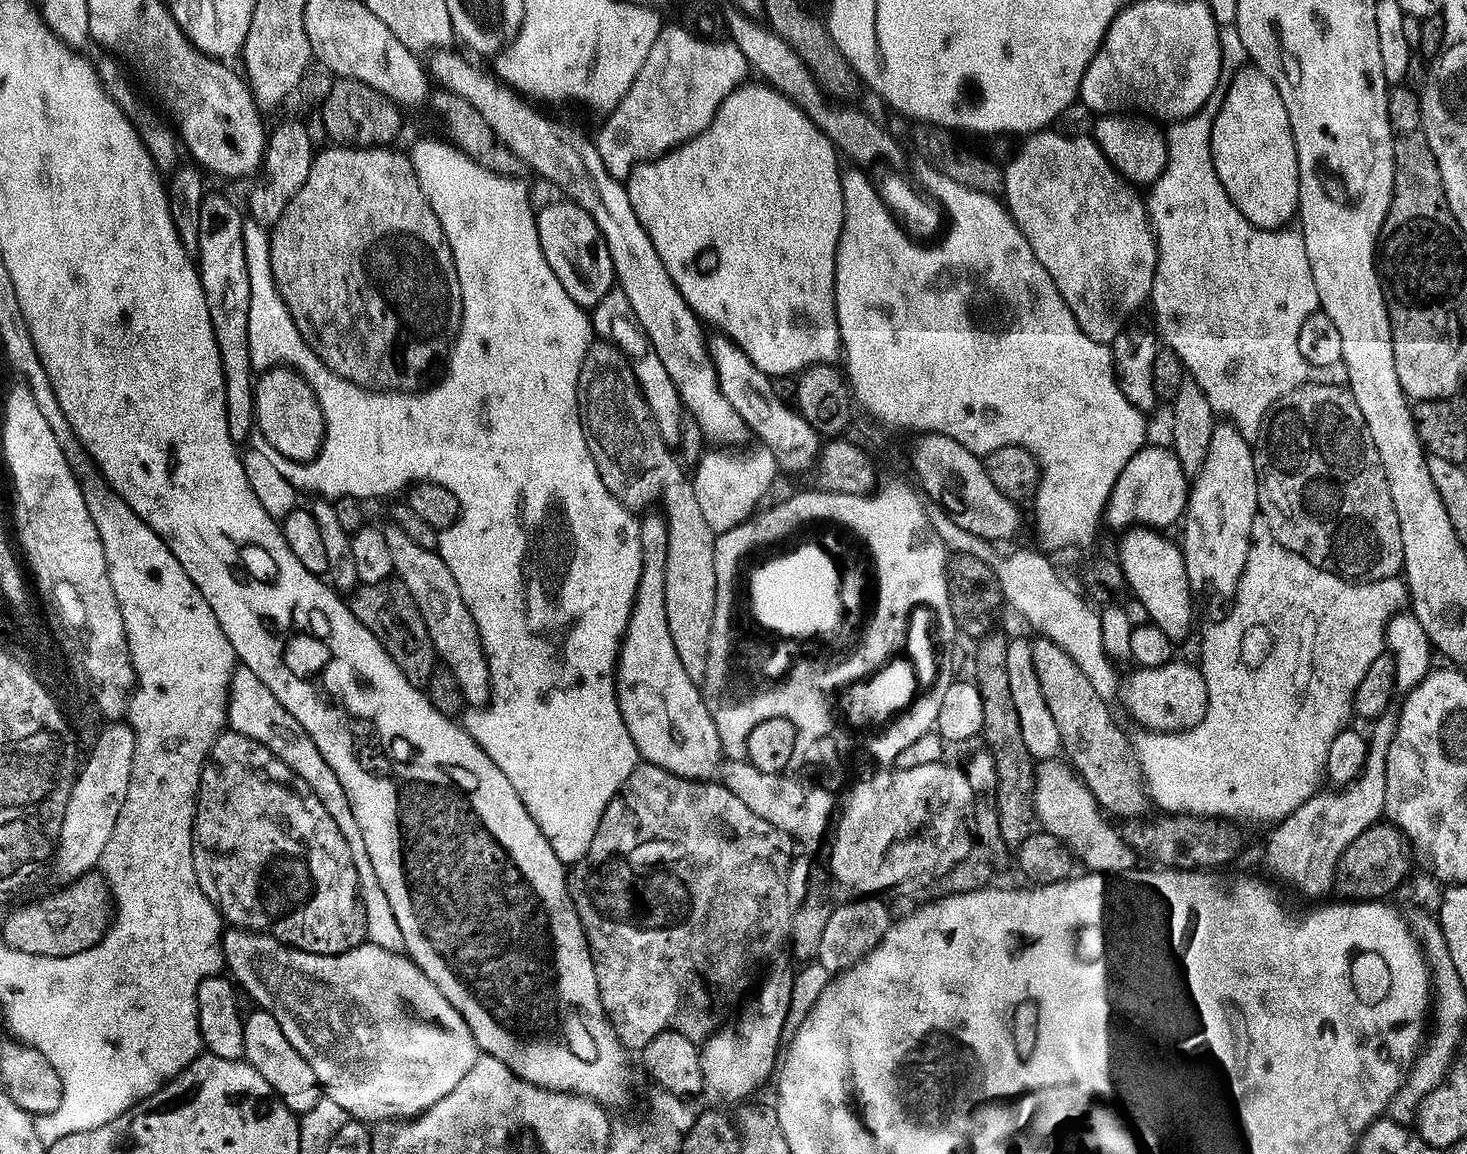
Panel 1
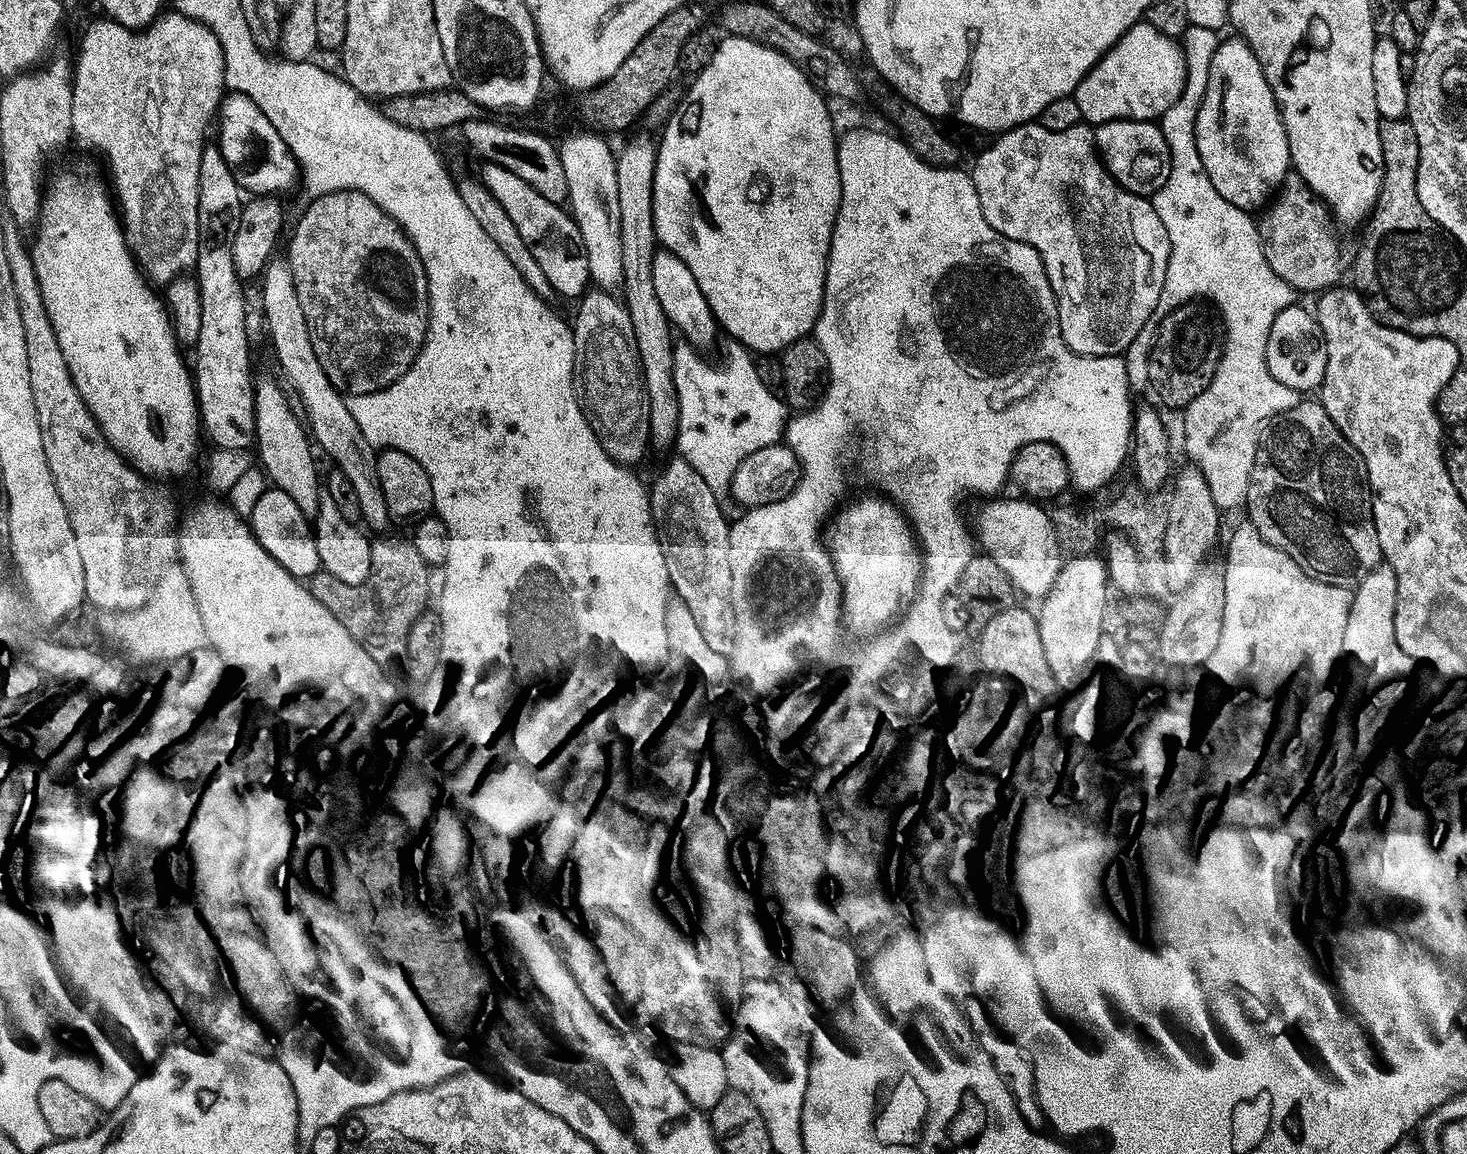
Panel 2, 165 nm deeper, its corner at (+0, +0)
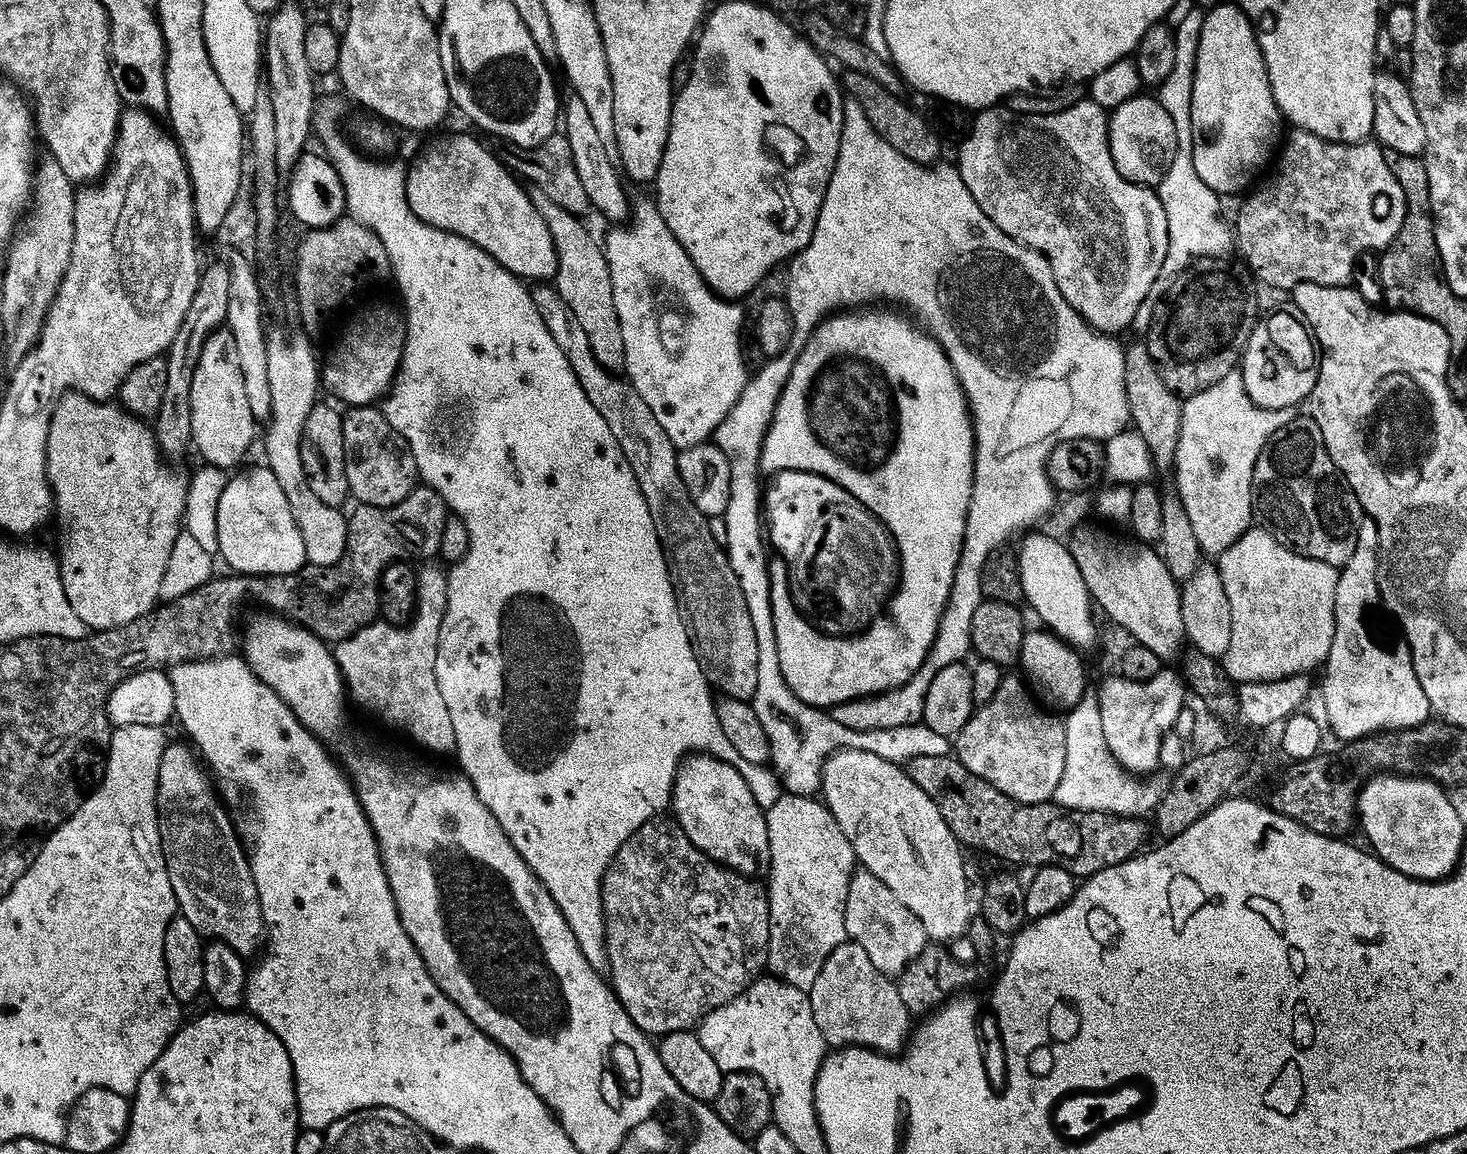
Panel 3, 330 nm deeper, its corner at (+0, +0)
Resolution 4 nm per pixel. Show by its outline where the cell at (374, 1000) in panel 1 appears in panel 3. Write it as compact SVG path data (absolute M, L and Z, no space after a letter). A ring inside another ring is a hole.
M165 743L158 774L156 817L160 845L166 862L166 874L174 890L179 915L184 916L186 922L190 922L190 926L194 926L194 930L200 932L201 937L209 941L220 940L243 958L248 958L256 947L261 947L262 937L266 932L264 919L260 917L258 890L254 886L252 867L248 864L246 848L241 837L240 840L236 837L236 828L232 825L227 810L212 793L213 781L208 781L204 777L205 769L197 753L187 743L184 744Z

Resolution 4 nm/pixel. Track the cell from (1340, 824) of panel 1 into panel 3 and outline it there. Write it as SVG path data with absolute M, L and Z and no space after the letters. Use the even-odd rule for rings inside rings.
M1367 518L1361 519L1356 527L1356 549L1348 563L1339 569L1334 590L1334 636L1330 642L1328 659L1322 665L1324 672L1324 716L1332 727L1332 732L1340 740L1363 741L1364 737L1377 732L1415 728L1429 719L1432 712L1431 704L1423 693L1422 685L1414 672L1408 645L1400 642L1391 652L1383 648L1374 637L1368 633L1368 624L1364 619L1368 612L1364 607L1380 600L1379 586L1376 581L1376 567L1379 564L1376 547L1376 527Z

